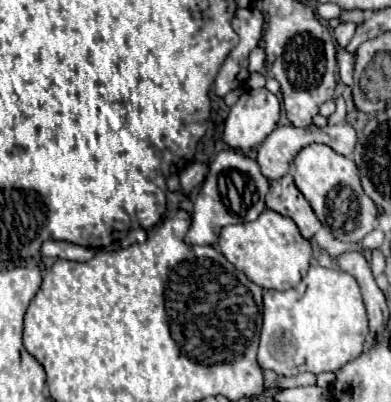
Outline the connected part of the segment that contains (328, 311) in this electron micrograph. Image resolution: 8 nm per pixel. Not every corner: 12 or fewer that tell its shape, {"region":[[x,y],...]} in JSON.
{"region":[[312,266],[266,290],[258,364],[336,372],[368,334],[358,282]]}

